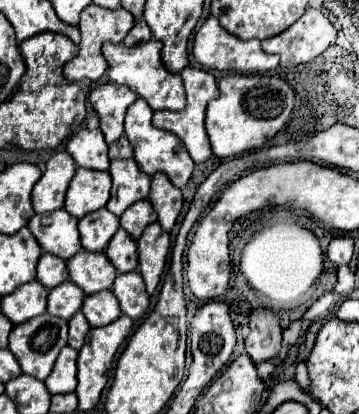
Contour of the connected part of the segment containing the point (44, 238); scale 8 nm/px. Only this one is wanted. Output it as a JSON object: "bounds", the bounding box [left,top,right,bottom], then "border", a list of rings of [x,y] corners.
{"bounds":[28,208,82,260],"border":[[[60,208],[48,214],[36,214],[30,220],[28,228],[44,252],[68,260],[82,248],[76,224],[78,218]]]}

